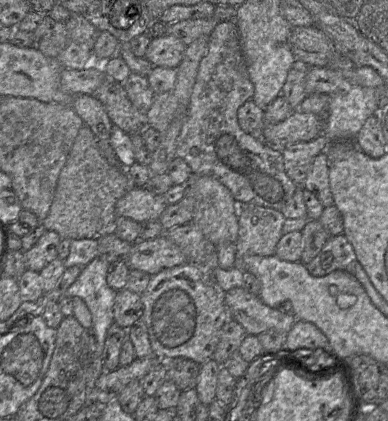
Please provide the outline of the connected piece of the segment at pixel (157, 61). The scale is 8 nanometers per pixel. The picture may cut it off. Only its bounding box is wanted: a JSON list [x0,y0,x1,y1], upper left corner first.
[145,35,186,69]

